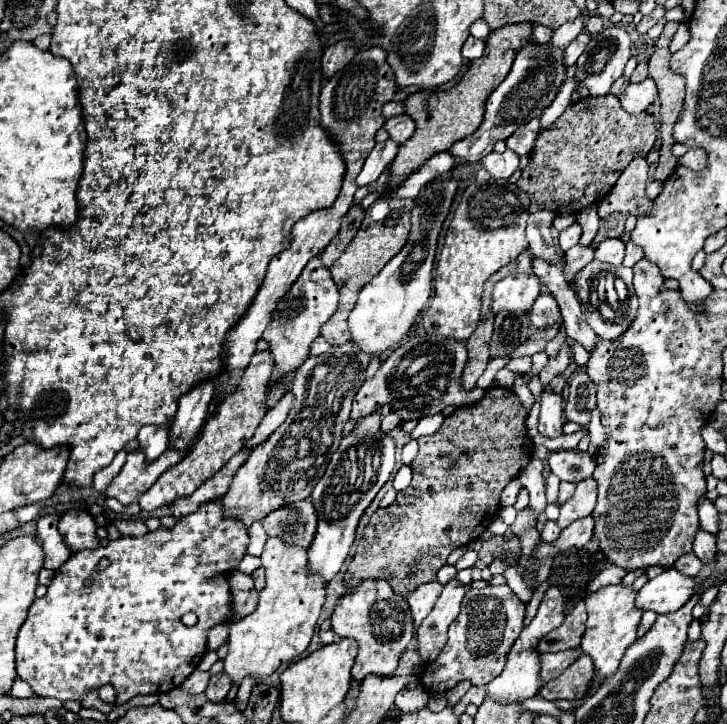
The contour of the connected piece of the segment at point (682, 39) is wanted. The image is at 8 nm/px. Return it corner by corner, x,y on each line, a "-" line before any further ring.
686,13
684,23
680,23
680,27
678,27
676,35
672,37
672,43
670,43
670,47
668,47
672,53
680,51
680,49
690,41
690,29
688,29
688,25
686,25
686,21
688,21
688,17
690,17
690,15
692,15
692,13

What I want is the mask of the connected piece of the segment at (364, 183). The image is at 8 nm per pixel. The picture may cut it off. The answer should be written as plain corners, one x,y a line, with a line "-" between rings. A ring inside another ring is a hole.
390,139
384,143
376,143
376,147
370,151
370,155
364,161
362,171
356,177
358,187
368,187
370,183
374,183
380,177
380,171
384,171
384,167
388,167
392,163
392,159
396,157
398,145
392,143

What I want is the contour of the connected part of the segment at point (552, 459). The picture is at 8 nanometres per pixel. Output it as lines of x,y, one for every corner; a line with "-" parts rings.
554,451
548,453
548,467
558,479
578,483
592,475
596,463
590,453
576,453
576,451

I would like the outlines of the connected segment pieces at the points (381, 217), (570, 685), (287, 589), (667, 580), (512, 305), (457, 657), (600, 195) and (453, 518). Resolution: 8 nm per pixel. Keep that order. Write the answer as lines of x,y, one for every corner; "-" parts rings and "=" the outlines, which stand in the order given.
378,199
368,211
362,221
362,227
358,235
352,239
352,243
346,247
346,251
334,261
334,267
330,269
334,283
340,291
340,307
336,315
322,327
322,337
330,345
342,345
348,341
348,315
352,307
356,305
360,289
372,281
372,277
406,245
410,235
410,211
414,207
414,201
410,199
=
580,653
576,661
568,669
564,669
560,677
548,681
540,689
540,695
548,701
554,701
554,699
574,701
586,695
590,681
592,681
592,661
588,659
588,655
=
270,537
260,559
266,569
266,587
258,595
258,605
254,613
230,625
230,651
224,659
224,673
234,685
240,685
246,677
262,683
280,665
288,665
300,657
310,645
326,597
322,579
306,573
306,549
=
668,569
658,577
650,579
636,595
636,607
640,611
654,611
656,615
666,615
680,609
696,591
692,577
=
508,275
492,289
492,313
520,311
526,313
540,295
540,279
536,275
=
492,587
468,591
462,601
462,611
448,629
448,643
440,655
426,665
420,681
432,695
440,695
456,687
460,681
470,681
474,687
488,683
504,669
508,647
522,631
526,605
512,593
510,587
=
606,95
600,99
580,99
572,103
556,123
540,133
536,139
536,147
530,153
530,163
522,171
516,187
530,197
530,213
538,209
548,209
554,213
578,213
580,209
600,203
616,185
620,173
636,155
646,155
656,143
656,121
650,113
630,115
620,107
620,101
614,95
=
490,389
478,403
470,407
460,407
452,417
446,417
442,427
430,435
418,439
418,457
412,461
412,483
404,491
398,491
396,501
390,507
380,507
370,517
358,539
356,553
344,575
346,589
360,587
366,579
386,579
396,593
408,597
418,585
436,579
436,573
446,565
448,555
462,545
468,545
488,529
488,519
492,523
502,489
518,475
522,467
532,459
532,441
526,435
528,411
522,407
520,399
508,389

